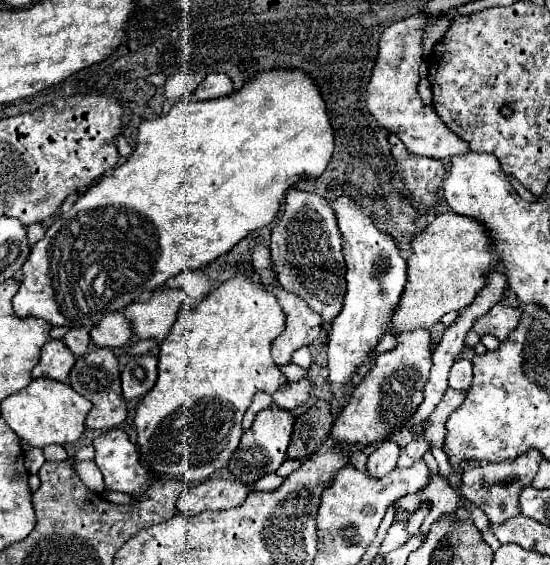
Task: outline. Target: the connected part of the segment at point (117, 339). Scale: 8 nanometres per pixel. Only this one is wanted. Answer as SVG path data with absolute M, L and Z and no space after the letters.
M121 312L103 316L103 320L91 330L91 340L101 348L119 348L129 338L131 338L131 328Z

